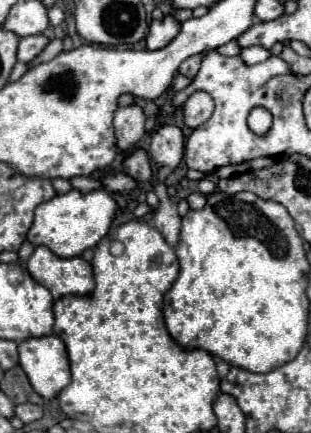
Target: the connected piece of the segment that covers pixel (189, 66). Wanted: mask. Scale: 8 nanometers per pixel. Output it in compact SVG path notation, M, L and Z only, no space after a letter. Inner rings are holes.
M203 53L189 57L187 61L183 61L183 63L181 63L181 67L179 67L179 73L181 73L181 75L185 75L185 77L195 77L195 73L199 71L201 59L203 59Z

